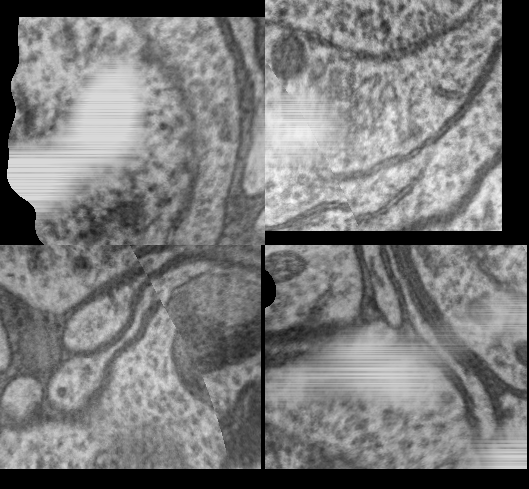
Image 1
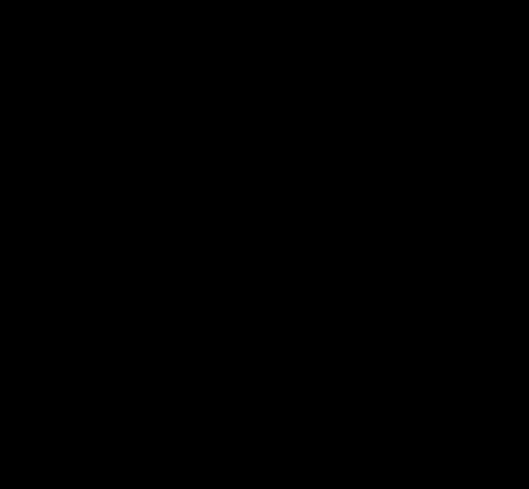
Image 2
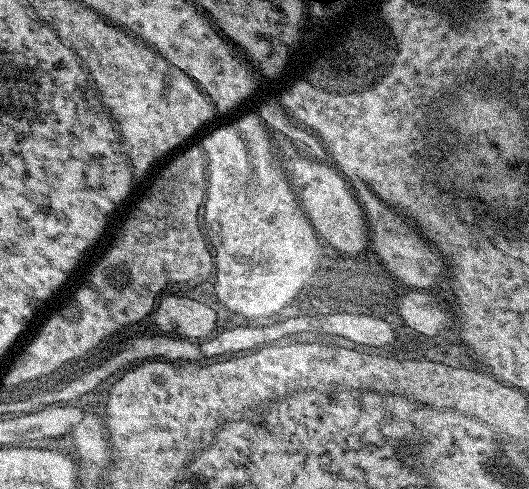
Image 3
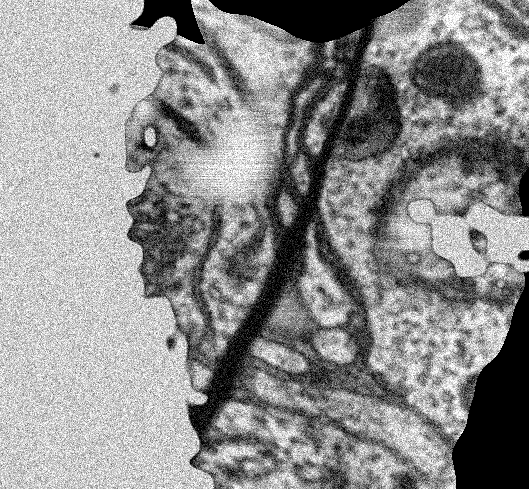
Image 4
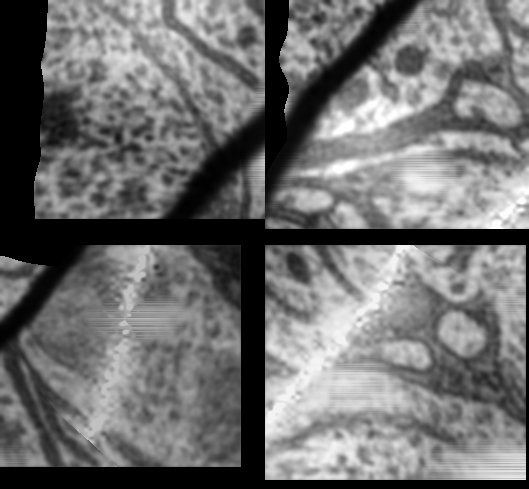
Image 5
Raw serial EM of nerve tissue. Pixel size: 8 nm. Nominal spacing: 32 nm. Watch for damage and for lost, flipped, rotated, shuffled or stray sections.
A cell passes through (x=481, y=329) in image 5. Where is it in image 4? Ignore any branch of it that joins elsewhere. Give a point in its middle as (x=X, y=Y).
(x=335, y=346)

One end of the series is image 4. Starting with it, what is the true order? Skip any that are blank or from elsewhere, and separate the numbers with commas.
4, 3, 1, 5

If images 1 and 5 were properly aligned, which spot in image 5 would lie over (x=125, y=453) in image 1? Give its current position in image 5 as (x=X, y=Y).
(x=198, y=449)

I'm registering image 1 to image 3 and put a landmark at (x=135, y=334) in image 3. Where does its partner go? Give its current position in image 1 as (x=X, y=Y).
(x=482, y=375)

